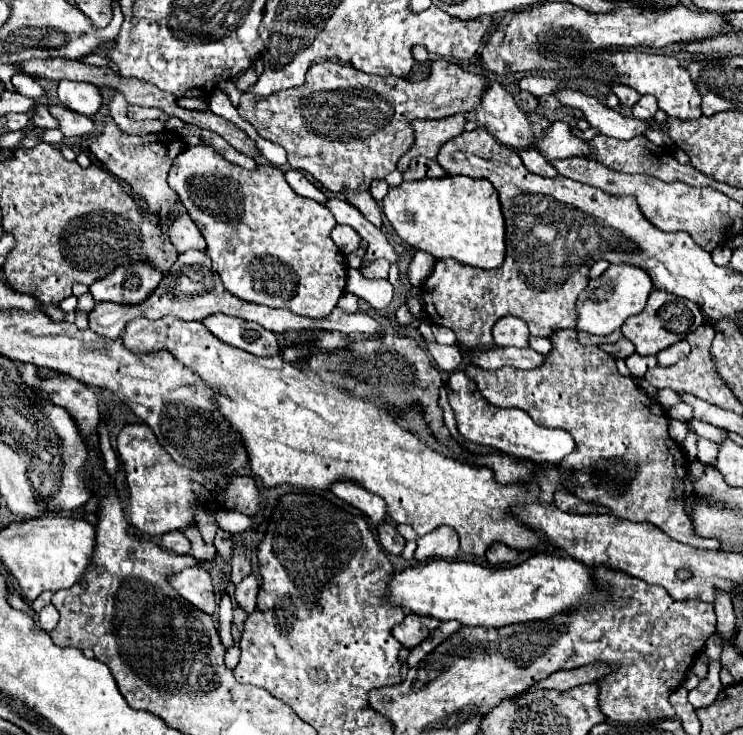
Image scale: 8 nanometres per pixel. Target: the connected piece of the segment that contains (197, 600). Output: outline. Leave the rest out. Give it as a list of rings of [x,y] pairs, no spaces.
[[[188,567],[184,573],[172,575],[170,585],[194,607],[212,615],[216,611],[216,589],[204,567]]]

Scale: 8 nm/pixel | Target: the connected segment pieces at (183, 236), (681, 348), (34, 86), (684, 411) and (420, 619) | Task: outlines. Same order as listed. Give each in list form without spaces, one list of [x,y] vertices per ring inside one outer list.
[[[180,213],[180,215],[172,217],[172,223],[168,227],[168,237],[170,237],[172,245],[178,249],[178,253],[184,253],[188,249],[206,251],[204,237],[200,235],[196,223],[192,223],[188,213]]]
[[[680,341],[680,343],[676,343],[676,345],[672,345],[672,347],[668,347],[668,349],[664,349],[664,351],[658,353],[658,365],[660,365],[660,367],[670,367],[670,365],[674,365],[680,357],[684,357],[684,355],[688,355],[688,353],[690,353],[688,341]]]
[[[14,75],[12,77],[12,85],[18,89],[18,93],[22,93],[24,97],[32,97],[32,99],[40,99],[46,95],[46,91],[30,77],[30,75]]]
[[[676,403],[676,405],[672,405],[668,415],[672,415],[674,419],[678,419],[682,423],[688,423],[692,419],[692,407],[688,407],[686,403]]]
[[[408,613],[404,617],[404,621],[392,629],[392,635],[404,647],[412,649],[428,637],[428,631],[436,629],[436,623],[440,623],[440,621],[432,619],[432,617],[426,617],[426,615],[418,615],[418,613]]]

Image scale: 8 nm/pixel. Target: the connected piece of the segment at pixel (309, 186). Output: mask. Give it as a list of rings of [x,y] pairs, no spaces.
[[[290,169],[290,171],[286,173],[286,181],[290,183],[290,187],[292,187],[298,195],[308,197],[308,199],[314,199],[314,201],[318,201],[318,203],[326,203],[326,195],[324,195],[314,183],[310,183],[310,181],[304,177],[302,171]]]

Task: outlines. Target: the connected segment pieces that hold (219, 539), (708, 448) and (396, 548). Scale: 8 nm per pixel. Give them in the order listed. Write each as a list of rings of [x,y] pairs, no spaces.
[[[218,531],[218,533],[216,533],[216,539],[214,539],[214,545],[216,545],[218,553],[220,553],[224,559],[230,559],[232,541],[230,541],[230,533],[228,533],[228,531]]]
[[[700,437],[698,439],[698,461],[712,465],[716,463],[716,459],[718,459],[718,445]]]
[[[390,521],[378,525],[378,541],[392,555],[400,555],[404,549],[404,537],[396,531],[396,527]]]

